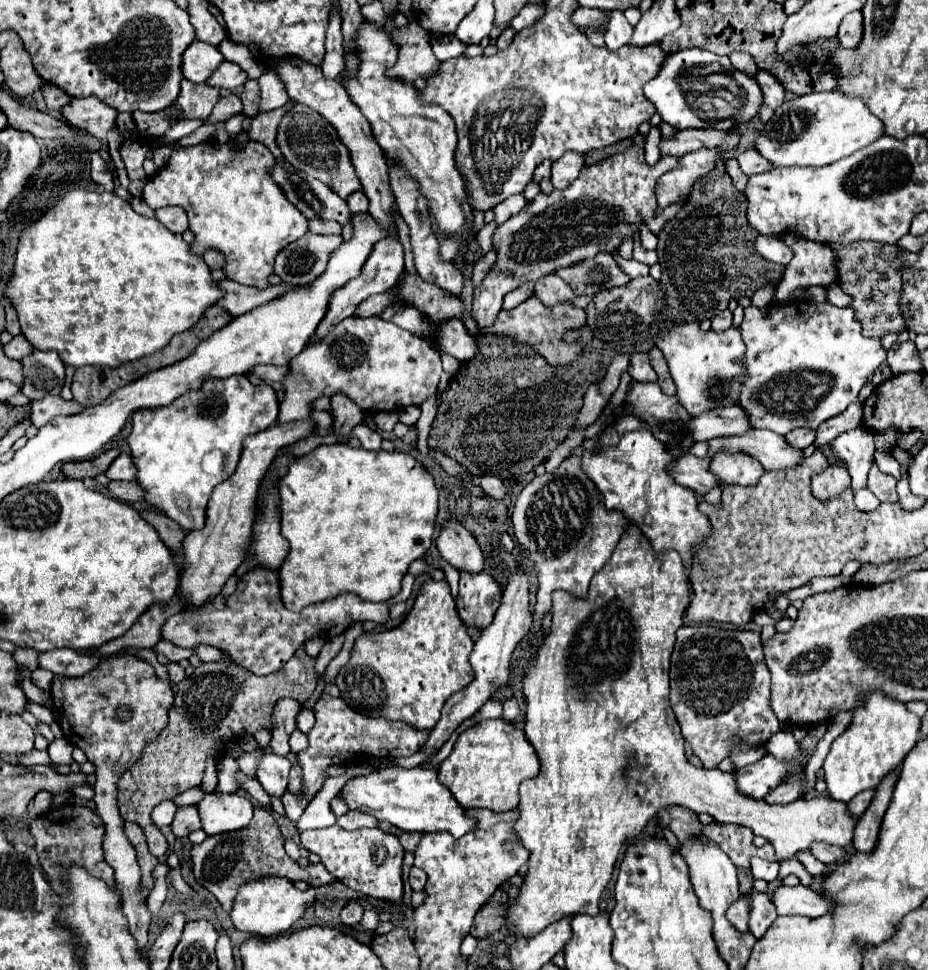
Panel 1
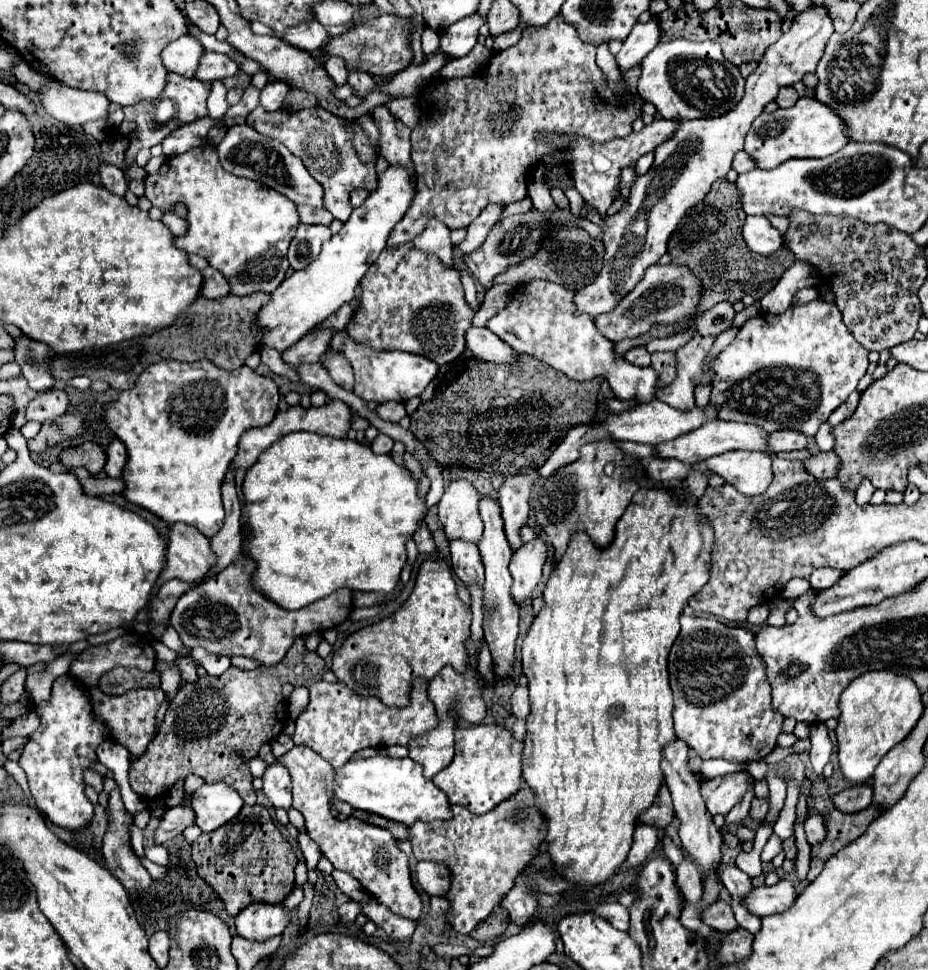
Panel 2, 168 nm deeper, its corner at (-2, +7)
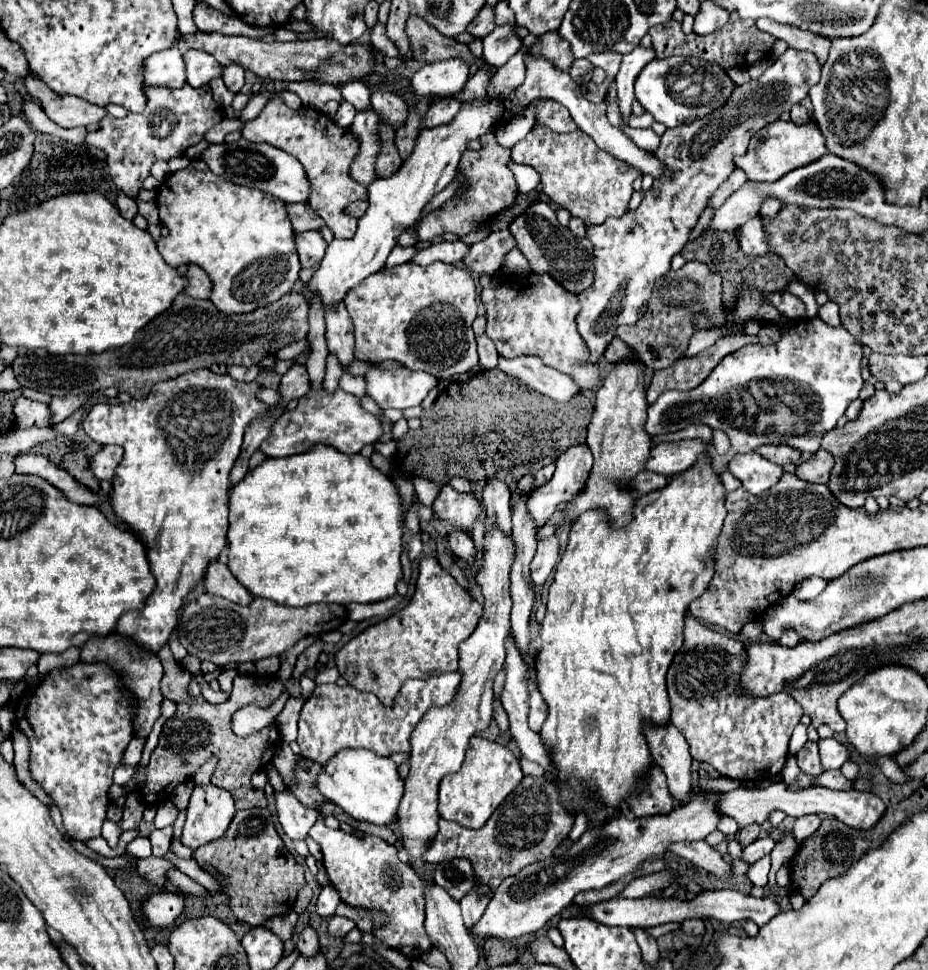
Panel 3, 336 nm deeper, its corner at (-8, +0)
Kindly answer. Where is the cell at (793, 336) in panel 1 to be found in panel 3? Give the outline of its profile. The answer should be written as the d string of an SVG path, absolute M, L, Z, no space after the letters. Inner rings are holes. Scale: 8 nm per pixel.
M819 315L809 321L797 321L781 333L779 343L751 343L725 357L693 391L663 393L647 409L645 431L649 435L663 435L685 429L691 423L707 423L711 429L721 429L727 433L735 453L751 453L759 445L767 443L789 445L801 453L815 453L821 447L821 437L825 431L831 431L849 403L859 397L863 387L861 359L863 345L843 325L827 325L823 319L819 319Z

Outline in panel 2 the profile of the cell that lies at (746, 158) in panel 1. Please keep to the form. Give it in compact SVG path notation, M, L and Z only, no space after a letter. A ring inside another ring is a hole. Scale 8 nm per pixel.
M743 150L733 158L733 170L737 170L737 174L749 172L749 170L753 170L753 166L755 166L755 160L747 158L747 154Z

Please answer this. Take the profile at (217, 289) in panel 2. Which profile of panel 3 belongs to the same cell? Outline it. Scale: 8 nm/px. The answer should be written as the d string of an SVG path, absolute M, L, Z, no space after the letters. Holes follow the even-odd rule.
M191 265L189 271L185 273L185 277L189 279L189 285L185 287L185 293L195 297L195 299L209 299L211 289L213 289L213 281L205 275L205 271L197 265Z

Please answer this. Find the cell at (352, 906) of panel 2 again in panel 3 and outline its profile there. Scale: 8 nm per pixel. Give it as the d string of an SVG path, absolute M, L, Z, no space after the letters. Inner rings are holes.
M335 915L335 917L329 919L329 933L333 937L345 937L353 927L355 927L355 923L351 919L347 919L347 917L337 917Z

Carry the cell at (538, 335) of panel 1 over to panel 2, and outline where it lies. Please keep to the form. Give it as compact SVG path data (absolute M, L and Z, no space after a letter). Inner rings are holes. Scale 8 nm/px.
M531 280L511 292L511 300L487 322L487 328L517 352L549 364L571 380L583 382L593 380L595 376L605 376L619 400L651 402L655 398L655 370L649 366L639 368L615 358L613 342L595 328L595 322L589 316L575 316L573 312L571 290L547 280Z

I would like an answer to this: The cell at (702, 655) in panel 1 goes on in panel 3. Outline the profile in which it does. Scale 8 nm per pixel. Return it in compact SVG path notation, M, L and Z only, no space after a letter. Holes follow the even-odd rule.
M687 615L683 647L673 657L667 673L671 725L687 739L693 759L707 763L719 775L739 781L763 781L781 773L791 733L803 709L787 693L767 697L747 695L741 687L745 659L743 641L717 633Z

